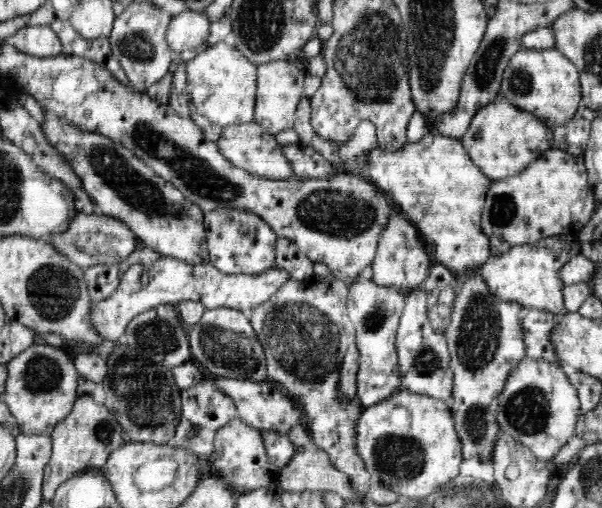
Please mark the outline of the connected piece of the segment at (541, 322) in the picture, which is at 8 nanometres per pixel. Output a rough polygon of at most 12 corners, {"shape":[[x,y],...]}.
{"shape":[[531,309],[523,319],[526,354],[557,363],[548,340],[559,314]]}

